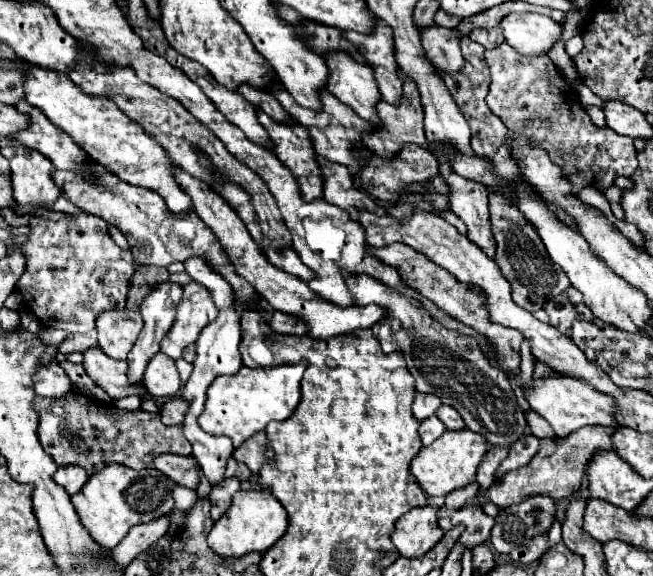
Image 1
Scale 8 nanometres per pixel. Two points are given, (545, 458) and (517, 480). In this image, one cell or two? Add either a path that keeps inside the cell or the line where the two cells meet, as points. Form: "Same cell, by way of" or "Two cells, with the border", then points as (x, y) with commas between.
Same cell, by way of (537, 474)

